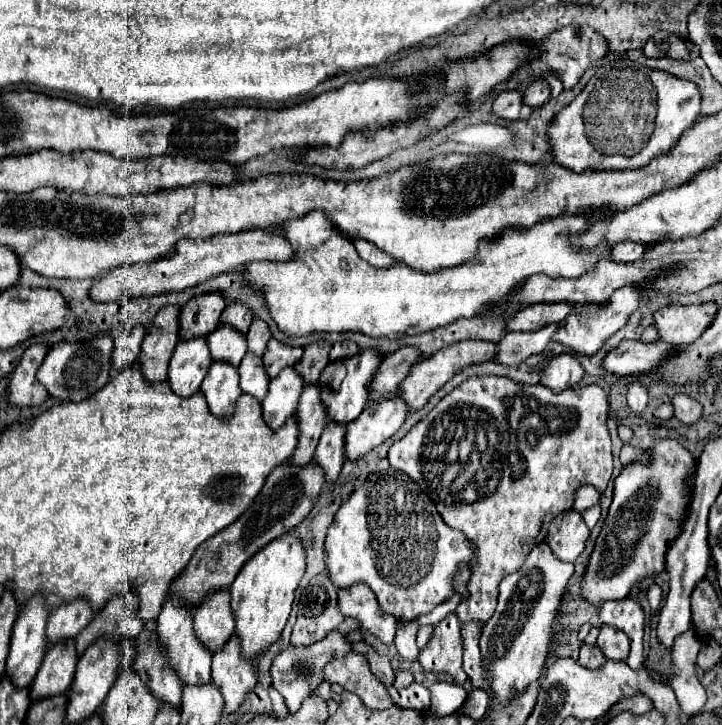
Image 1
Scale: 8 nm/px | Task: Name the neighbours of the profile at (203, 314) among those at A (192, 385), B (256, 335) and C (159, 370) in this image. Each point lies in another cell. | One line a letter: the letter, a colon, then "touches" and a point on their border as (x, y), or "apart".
A: touches (195, 337)
B: apart
C: touches (179, 323)

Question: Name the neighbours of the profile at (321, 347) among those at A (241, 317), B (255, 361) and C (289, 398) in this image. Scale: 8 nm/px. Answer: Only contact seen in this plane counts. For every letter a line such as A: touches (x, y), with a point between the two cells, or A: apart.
A: apart
B: apart
C: touches (299, 374)

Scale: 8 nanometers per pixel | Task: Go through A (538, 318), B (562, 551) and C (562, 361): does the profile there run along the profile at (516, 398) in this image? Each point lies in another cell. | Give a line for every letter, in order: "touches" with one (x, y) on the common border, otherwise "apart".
A: apart
B: touches (551, 521)
C: touches (556, 391)

